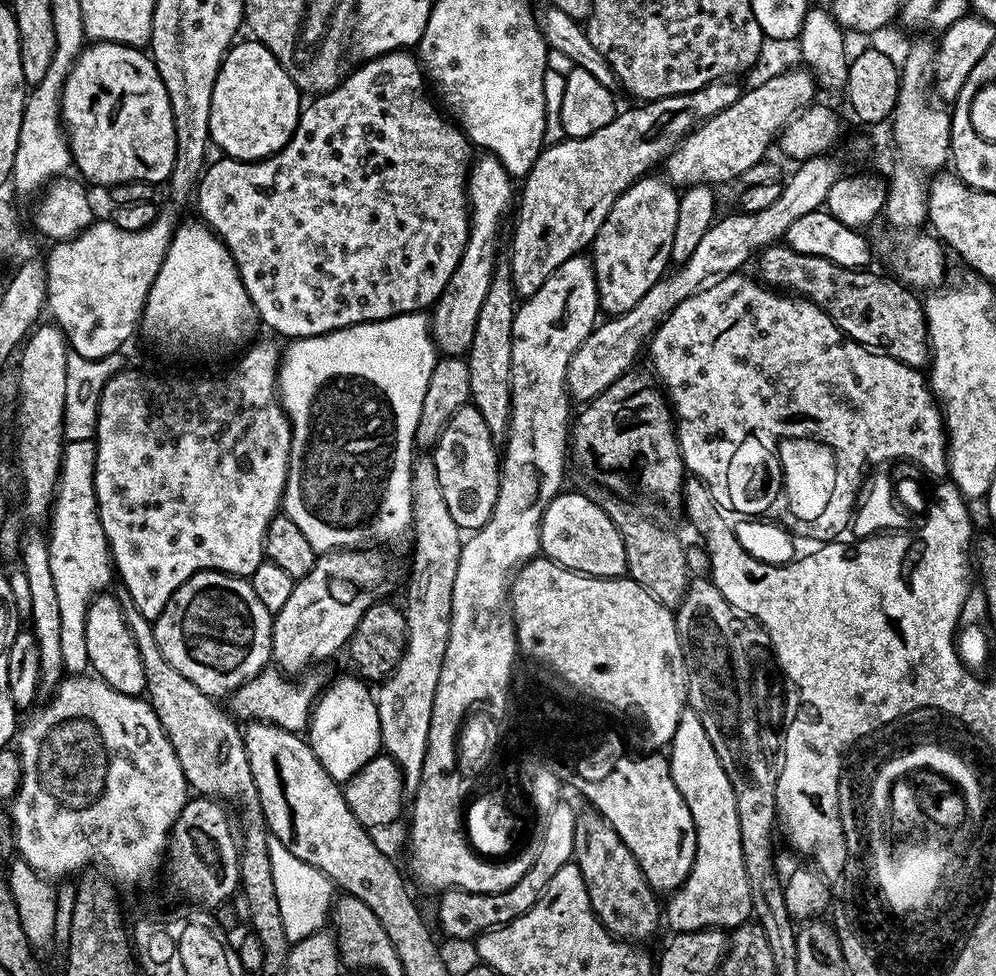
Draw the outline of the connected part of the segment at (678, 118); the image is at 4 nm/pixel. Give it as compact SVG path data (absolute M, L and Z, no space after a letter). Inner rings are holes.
M716 81L684 95L672 95L636 104L634 108L619 111L611 122L590 135L581 139L565 137L554 145L543 147L534 166L523 179L522 196L520 198L519 195L518 198L518 220L512 236L512 254L508 257L511 280L517 295L527 298L537 293L554 270L591 245L614 202L630 185L646 176L651 171L650 166L665 161L669 153L697 127L697 124L726 110L735 100L739 100L742 88L732 83L736 82Z

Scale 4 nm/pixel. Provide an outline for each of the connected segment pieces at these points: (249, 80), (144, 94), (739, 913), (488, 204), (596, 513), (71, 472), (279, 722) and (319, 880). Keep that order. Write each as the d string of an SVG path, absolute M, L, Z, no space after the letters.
M255 38L247 39L233 43L225 54L224 61L220 63L218 78L214 82L214 94L210 98L208 135L211 143L215 147L217 144L224 151L221 153L225 157L233 160L265 160L283 150L290 142L296 123L300 121L302 93L267 46Z
M89 43L66 78L60 95L60 111L68 147L72 149L72 164L85 176L83 179L89 185L111 186L139 182L160 186L163 180L165 183L171 177L176 157L174 118L166 86L147 51L125 44Z
M685 707L682 718L678 718L678 730L674 730L666 759L674 786L678 786L678 794L682 794L696 827L694 866L683 886L671 893L669 900L672 901L666 904L666 924L672 927L673 933L697 932L703 928L731 930L740 924L747 924L752 916L752 899L750 882L746 878L746 862L742 862L742 834L738 830L738 806L734 790L730 786L730 778L726 778L726 770L722 770L722 762L718 762L718 754L714 754L714 746L710 746L710 738L706 738L706 730L698 714L694 714L692 708Z
M481 155L471 165L468 174L468 241L462 258L446 286L446 290L430 309L430 331L432 343L437 353L444 356L463 357L474 342L474 330L478 322L478 310L490 290L490 278L494 274L498 257L496 247L500 244L500 227L504 224L504 215L514 208L512 184L514 177L502 166L497 156Z
M561 491L546 506L540 523L540 551L547 559L569 568L575 572L585 572L588 576L611 576L620 578L627 573L628 563L626 562L626 546L622 542L620 529L614 526L611 518L604 513L599 503L595 504L588 496L580 492Z
M95 439L68 440L60 463L59 482L48 515L50 534L47 535L50 554L50 574L57 591L58 614L61 615L61 651L67 675L83 675L89 667L86 654L85 620L95 596L114 578L108 539L97 513L94 490L94 466L97 464Z
M276 666L265 668L254 678L247 680L241 688L231 693L231 715L244 722L263 722L278 726L287 732L303 733L312 719L314 705L322 692L319 678L308 675L310 674L301 675L295 681L297 684L291 684L293 681Z
M269 839L268 850L274 890L278 894L278 910L282 910L282 926L286 926L286 938L289 942L305 940L325 927L334 903L334 885L324 872L294 858L294 854L290 854L282 842Z

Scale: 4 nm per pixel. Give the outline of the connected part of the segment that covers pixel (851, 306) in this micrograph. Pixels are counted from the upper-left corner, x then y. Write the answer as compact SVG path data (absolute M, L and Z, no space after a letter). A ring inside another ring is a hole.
M779 242L759 253L759 279L767 287L814 302L844 331L848 339L894 358L911 368L923 369L930 360L928 323L921 297L899 279L887 280L873 270L843 268L826 258L798 254Z

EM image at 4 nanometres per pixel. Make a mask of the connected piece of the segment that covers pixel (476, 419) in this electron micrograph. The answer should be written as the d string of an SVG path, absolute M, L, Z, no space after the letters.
M465 406L446 422L435 448L431 449L430 455L438 470L438 486L442 486L442 498L446 498L446 507L461 530L481 528L494 510L502 463L495 443L490 426L486 426L480 411L474 406Z

